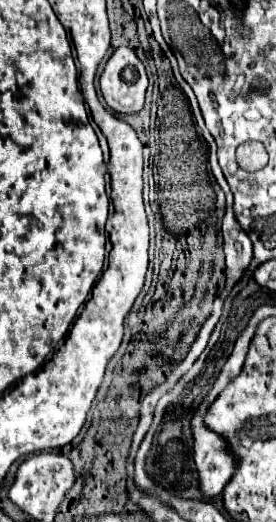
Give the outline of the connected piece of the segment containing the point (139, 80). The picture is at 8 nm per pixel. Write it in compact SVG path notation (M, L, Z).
M118 48L108 58L100 76L100 90L106 104L122 114L142 110L148 76L132 48Z

